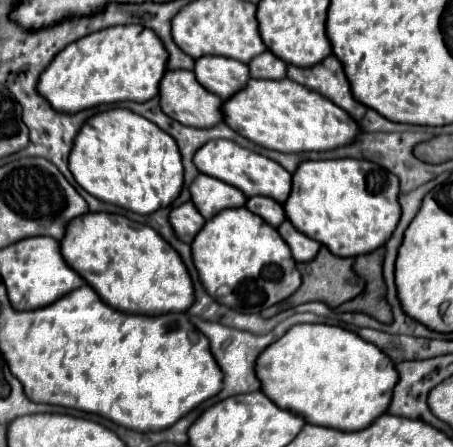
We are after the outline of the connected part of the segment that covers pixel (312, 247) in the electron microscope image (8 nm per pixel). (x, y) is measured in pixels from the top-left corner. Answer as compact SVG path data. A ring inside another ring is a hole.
M284 221L280 227L278 227L278 233L284 237L284 241L290 245L292 249L292 257L298 261L298 263L304 263L304 261L310 261L312 257L316 257L316 253L320 251L320 243L318 241L312 241L310 237L306 237L304 233L300 233L298 229L294 229L294 225L290 221Z

